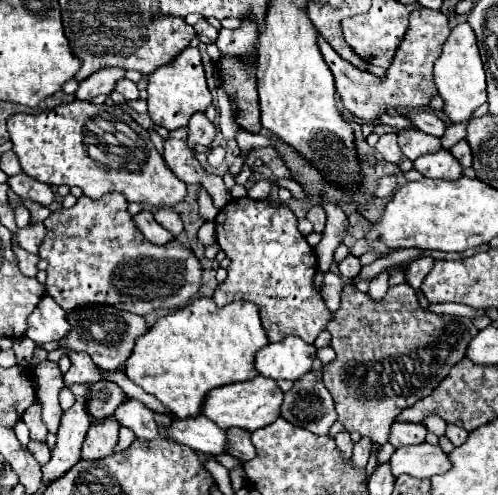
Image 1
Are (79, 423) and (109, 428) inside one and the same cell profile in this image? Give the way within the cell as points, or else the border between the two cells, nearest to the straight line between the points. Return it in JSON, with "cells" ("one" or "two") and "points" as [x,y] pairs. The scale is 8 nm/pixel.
{"cells":"two","points":[[82,459],[81,449],[84,440],[86,439],[87,431],[90,429],[91,423],[93,422]]}

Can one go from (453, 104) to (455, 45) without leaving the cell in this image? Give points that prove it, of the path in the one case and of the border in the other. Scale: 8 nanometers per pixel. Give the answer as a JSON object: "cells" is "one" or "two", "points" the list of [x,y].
{"cells":"one","points":[[451,75]]}

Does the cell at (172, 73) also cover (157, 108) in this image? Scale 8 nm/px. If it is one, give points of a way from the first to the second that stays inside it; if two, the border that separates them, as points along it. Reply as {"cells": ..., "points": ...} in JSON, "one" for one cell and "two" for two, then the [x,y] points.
{"cells":"one","points":[[169,110]]}

